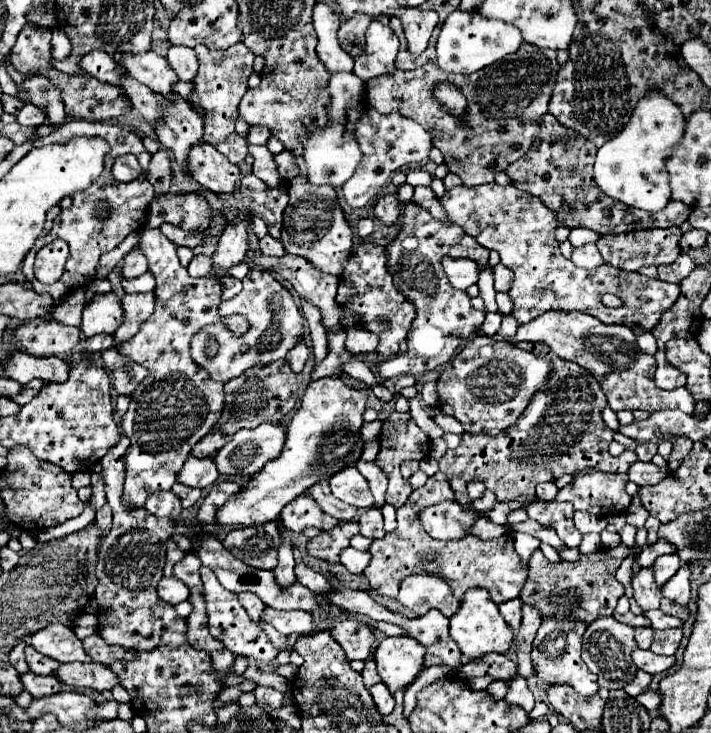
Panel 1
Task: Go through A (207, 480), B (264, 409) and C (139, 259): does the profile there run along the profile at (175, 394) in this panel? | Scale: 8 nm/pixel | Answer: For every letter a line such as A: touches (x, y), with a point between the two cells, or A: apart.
A: touches (182, 467)
B: touches (217, 420)
C: touches (145, 257)

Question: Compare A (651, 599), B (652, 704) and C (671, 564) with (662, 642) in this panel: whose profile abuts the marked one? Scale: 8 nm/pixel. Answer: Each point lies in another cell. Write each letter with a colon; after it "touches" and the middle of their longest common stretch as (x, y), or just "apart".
A: apart
B: apart
C: apart

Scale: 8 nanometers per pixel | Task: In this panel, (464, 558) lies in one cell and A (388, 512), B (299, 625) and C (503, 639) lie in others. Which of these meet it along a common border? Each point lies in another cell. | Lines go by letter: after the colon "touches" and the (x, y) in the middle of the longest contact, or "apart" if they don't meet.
A: touches (396, 522)
B: apart
C: touches (485, 589)

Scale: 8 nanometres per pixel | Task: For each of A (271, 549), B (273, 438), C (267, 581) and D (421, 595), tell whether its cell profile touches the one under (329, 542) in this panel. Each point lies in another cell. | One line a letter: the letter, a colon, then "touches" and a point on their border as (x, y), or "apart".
A: apart
B: apart
C: apart
D: apart

